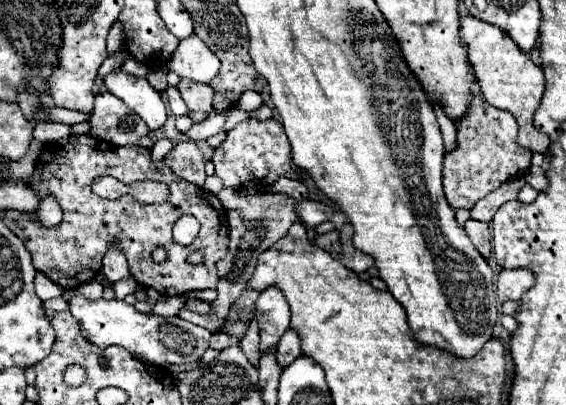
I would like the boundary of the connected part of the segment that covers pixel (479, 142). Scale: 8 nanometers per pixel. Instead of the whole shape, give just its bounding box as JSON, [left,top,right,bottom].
[443,95,531,209]

